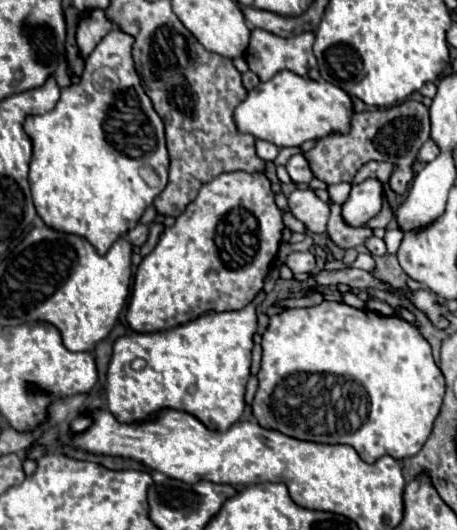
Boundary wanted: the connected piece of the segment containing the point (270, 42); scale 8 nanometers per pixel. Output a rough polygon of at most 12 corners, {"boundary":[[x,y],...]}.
{"boundary":[[252,28],[244,60],[262,82],[280,70],[306,78],[314,32],[280,38]]}

